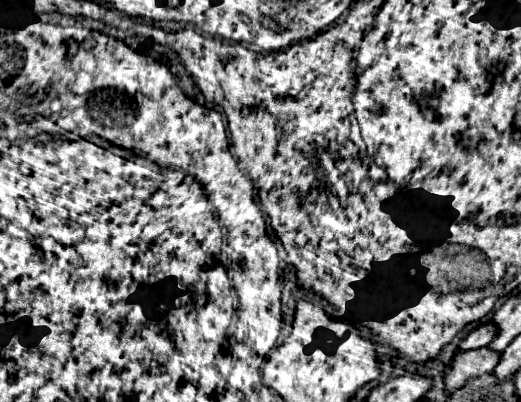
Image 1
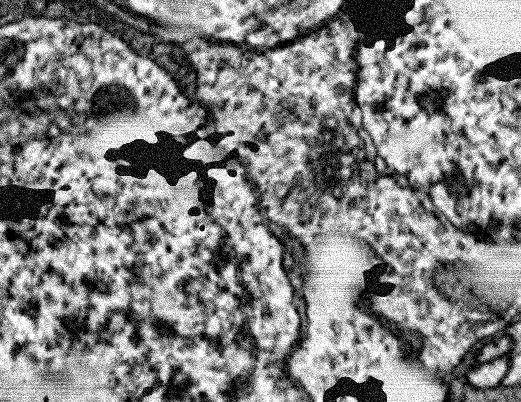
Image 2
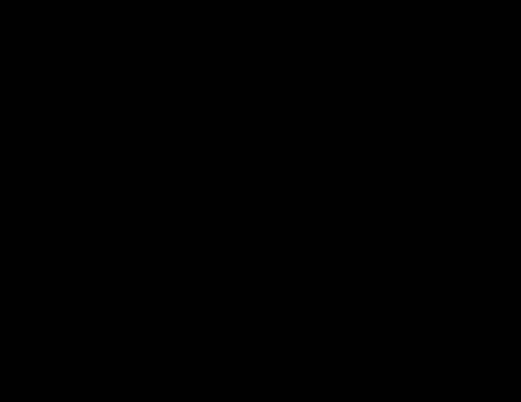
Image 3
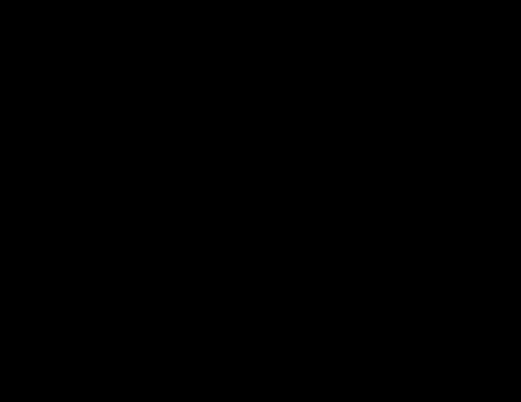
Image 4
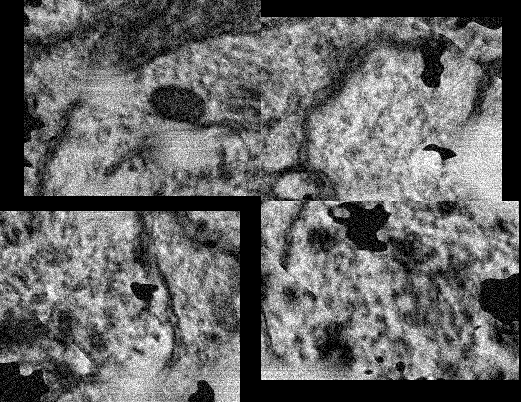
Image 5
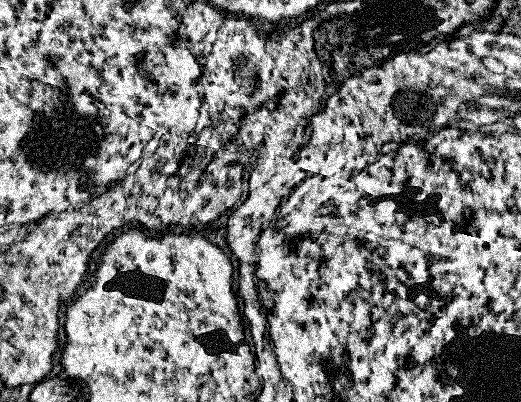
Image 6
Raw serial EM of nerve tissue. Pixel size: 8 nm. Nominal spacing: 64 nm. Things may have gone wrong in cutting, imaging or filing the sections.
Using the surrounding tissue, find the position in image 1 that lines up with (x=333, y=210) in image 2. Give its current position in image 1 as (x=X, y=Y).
(x=327, y=227)

